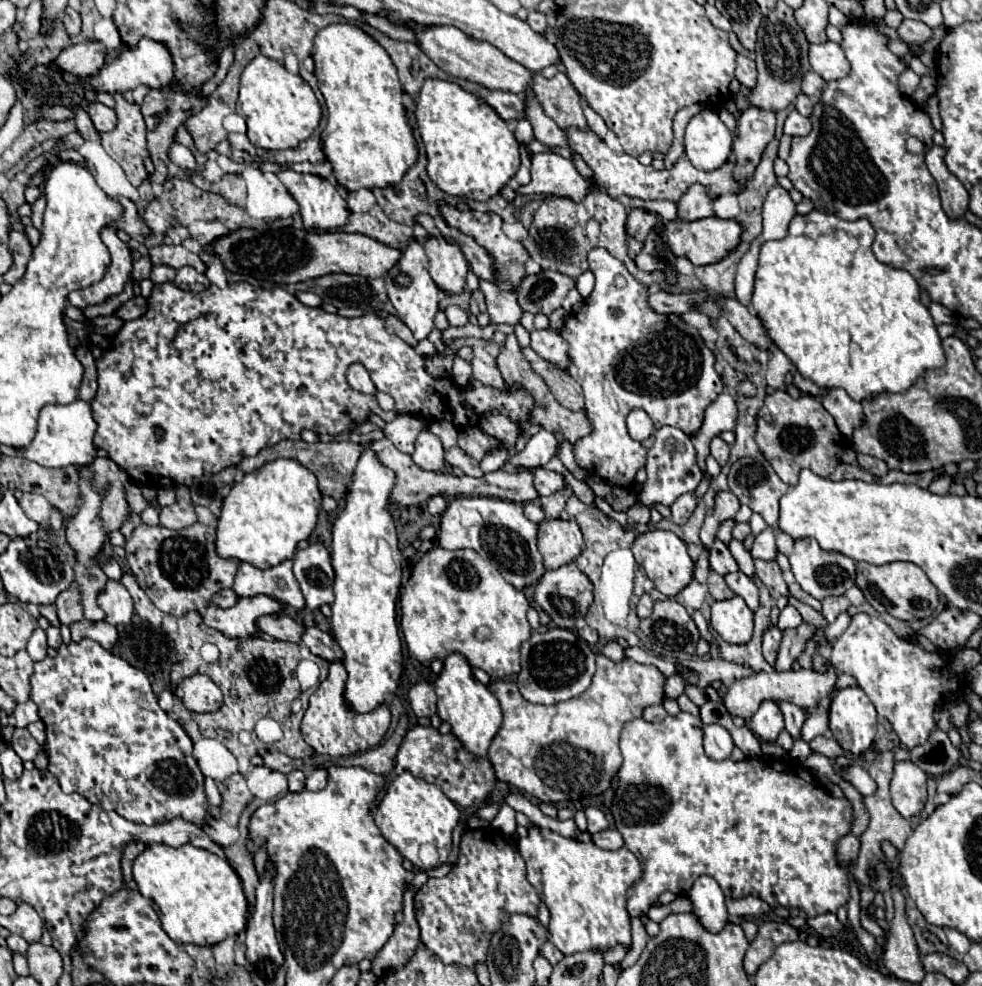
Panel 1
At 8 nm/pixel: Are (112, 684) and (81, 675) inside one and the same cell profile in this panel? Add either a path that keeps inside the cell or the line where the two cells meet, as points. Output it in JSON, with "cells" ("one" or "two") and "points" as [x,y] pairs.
{"cells":"one","points":[[98,673]]}

